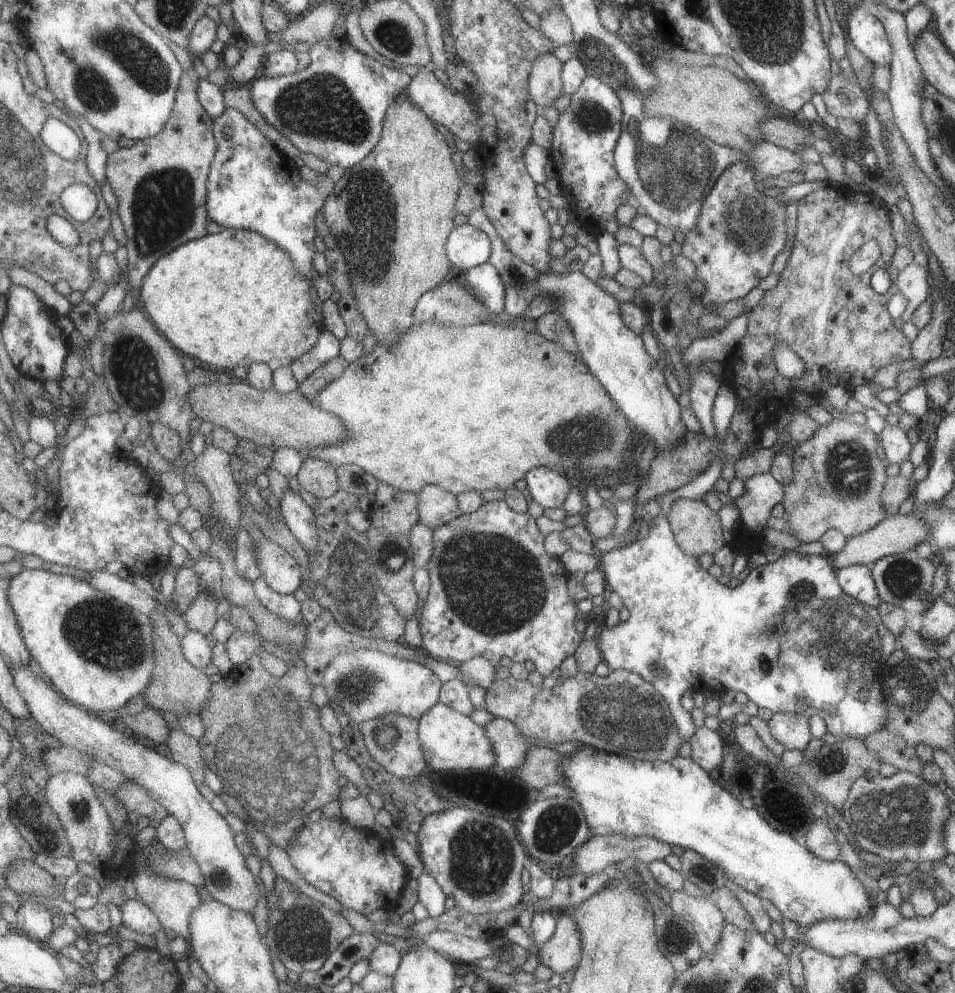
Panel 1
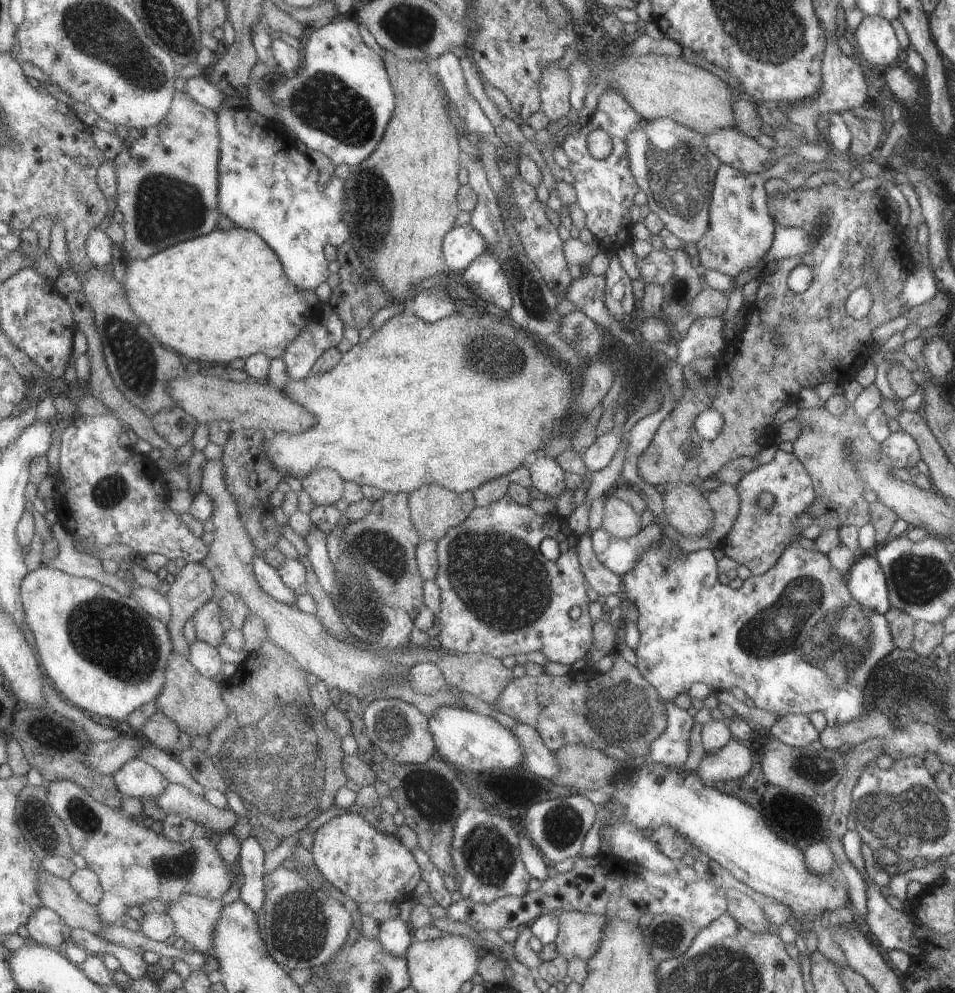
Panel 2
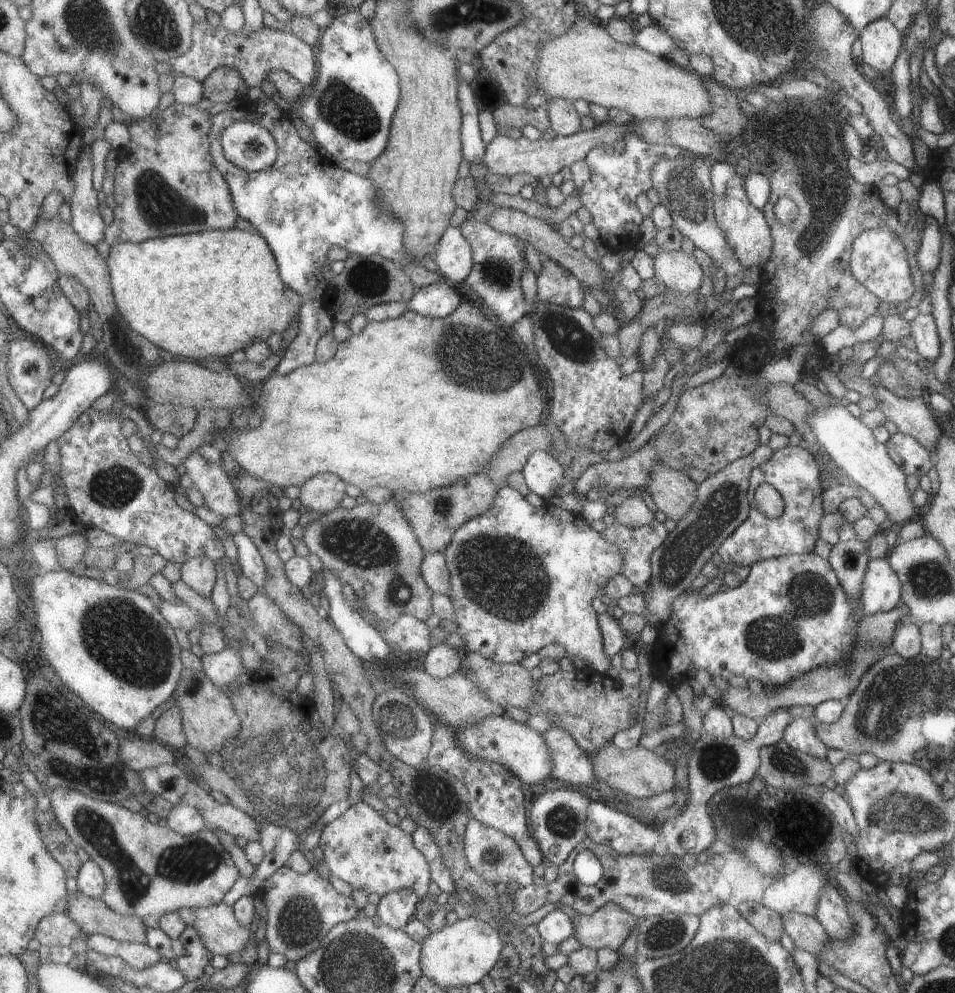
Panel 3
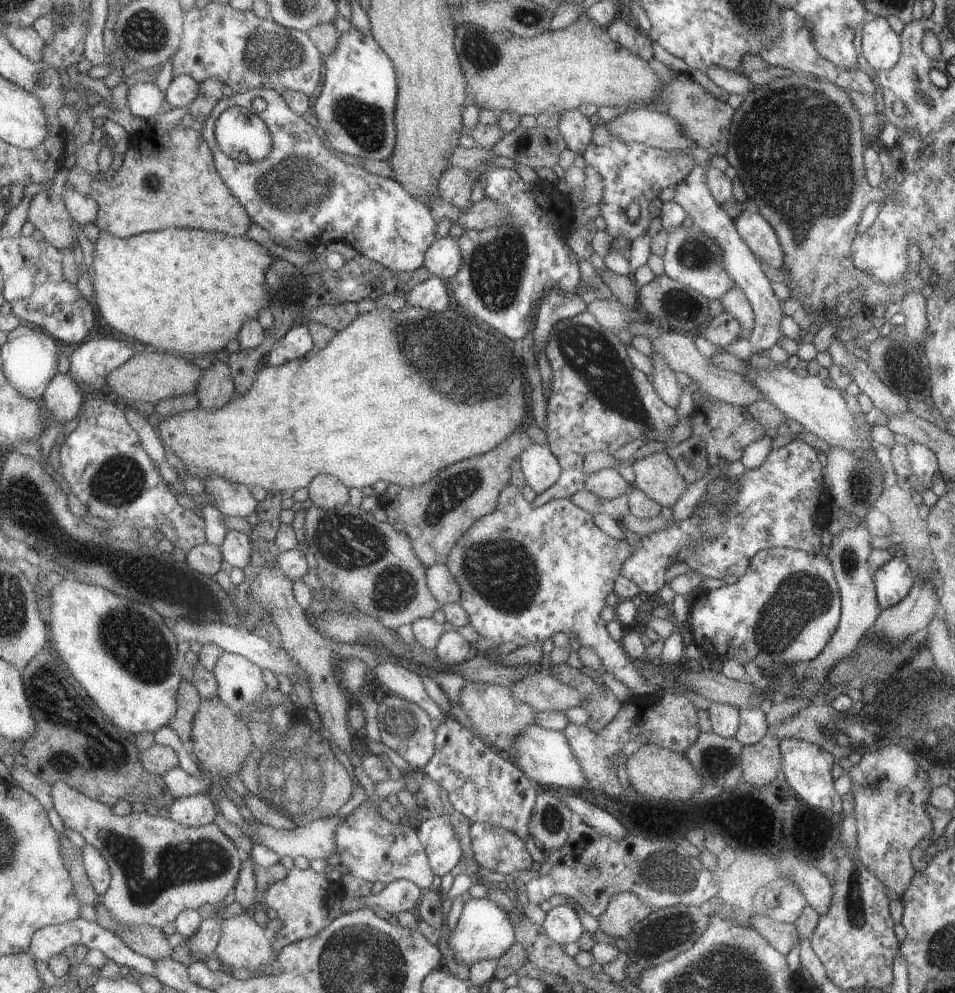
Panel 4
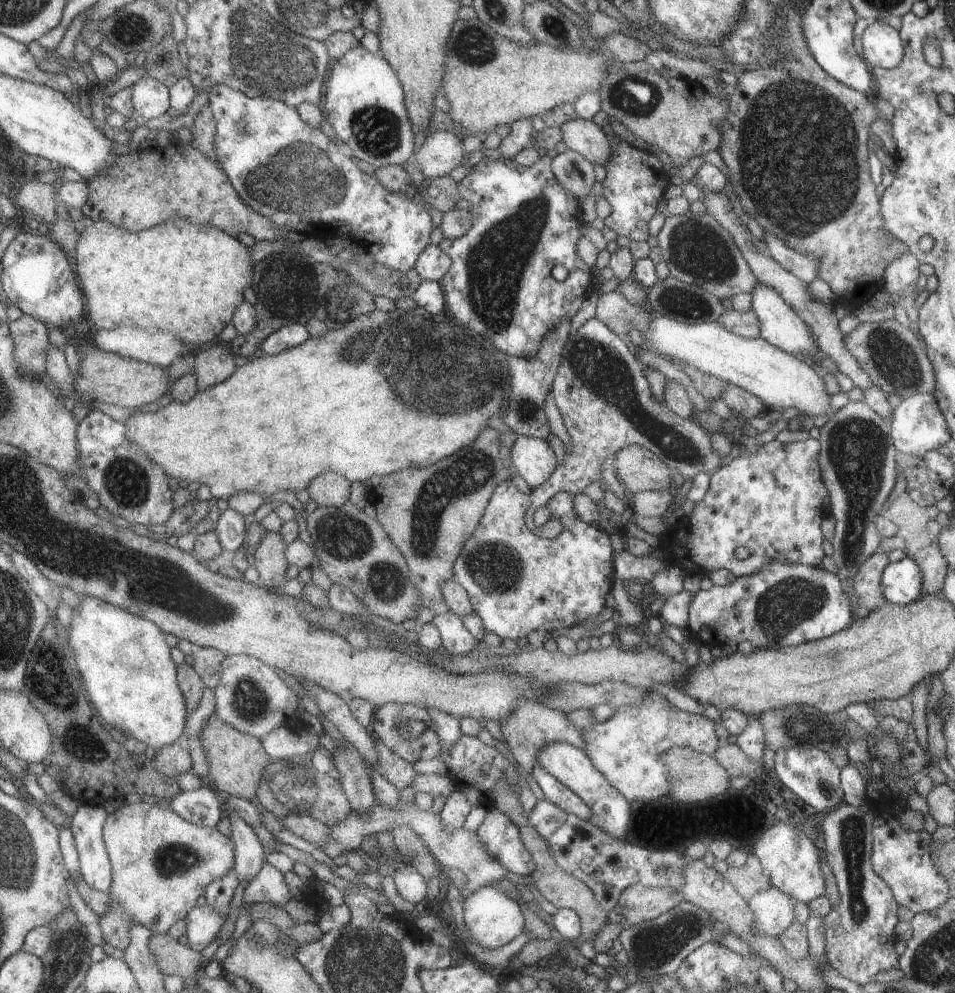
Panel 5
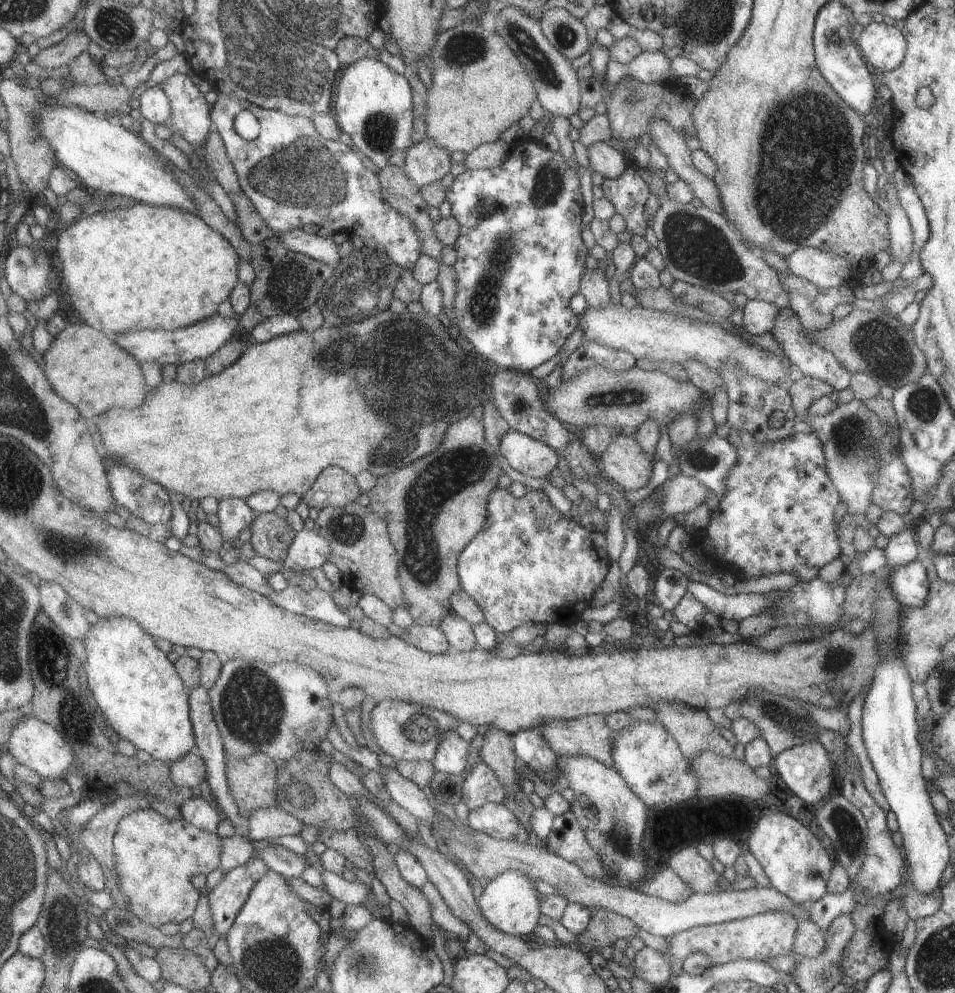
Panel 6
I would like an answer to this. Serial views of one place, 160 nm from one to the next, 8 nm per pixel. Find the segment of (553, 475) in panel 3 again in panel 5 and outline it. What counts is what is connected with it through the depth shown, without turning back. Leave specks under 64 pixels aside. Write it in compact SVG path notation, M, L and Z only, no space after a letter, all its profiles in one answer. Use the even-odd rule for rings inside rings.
M518 435L513 441L510 457L516 472L530 489L547 481L557 462L543 439L525 435Z

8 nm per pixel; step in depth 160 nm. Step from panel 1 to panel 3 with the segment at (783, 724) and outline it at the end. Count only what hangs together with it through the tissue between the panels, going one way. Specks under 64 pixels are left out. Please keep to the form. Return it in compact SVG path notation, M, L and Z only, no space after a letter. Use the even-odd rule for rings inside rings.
M791 719L783 729L782 741L792 749L825 760L827 747L817 738L811 719Z

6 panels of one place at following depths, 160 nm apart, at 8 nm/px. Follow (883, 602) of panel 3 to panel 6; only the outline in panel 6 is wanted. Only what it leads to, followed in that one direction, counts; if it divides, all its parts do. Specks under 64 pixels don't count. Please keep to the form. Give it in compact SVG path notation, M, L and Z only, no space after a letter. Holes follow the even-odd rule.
M912 560L903 566L896 566L888 574L888 585L893 598L903 607L917 607L925 604L929 585L925 568L919 561Z

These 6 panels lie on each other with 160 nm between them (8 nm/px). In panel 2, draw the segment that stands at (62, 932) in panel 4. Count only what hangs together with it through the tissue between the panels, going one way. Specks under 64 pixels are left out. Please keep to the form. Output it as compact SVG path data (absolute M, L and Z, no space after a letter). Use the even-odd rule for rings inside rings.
M45 906L35 910L24 924L30 936L29 939L54 949L58 949L65 943L61 934L63 925L60 915Z

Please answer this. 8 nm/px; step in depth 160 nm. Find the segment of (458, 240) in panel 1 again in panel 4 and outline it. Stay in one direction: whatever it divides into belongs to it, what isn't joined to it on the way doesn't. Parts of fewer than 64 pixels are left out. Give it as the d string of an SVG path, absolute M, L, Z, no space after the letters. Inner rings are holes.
M446 235L434 240L425 251L423 266L433 276L447 280L457 274L462 256L456 238Z

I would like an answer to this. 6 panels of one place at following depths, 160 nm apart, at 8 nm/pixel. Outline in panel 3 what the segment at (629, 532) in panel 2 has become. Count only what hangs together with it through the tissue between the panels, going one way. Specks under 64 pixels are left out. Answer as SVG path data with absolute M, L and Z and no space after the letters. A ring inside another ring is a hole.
M638 492L610 509L615 522L629 528L639 528L653 521L654 509L646 497Z

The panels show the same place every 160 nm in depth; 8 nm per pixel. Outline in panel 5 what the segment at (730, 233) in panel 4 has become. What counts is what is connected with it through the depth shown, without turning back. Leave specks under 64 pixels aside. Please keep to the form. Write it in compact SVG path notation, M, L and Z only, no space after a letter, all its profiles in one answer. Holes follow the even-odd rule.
M755 283L751 295L751 309L758 318L759 338L789 354L803 354L812 360L813 354L821 356L820 350L813 345L806 324L795 311L771 288L763 283Z

